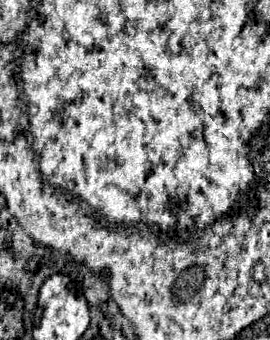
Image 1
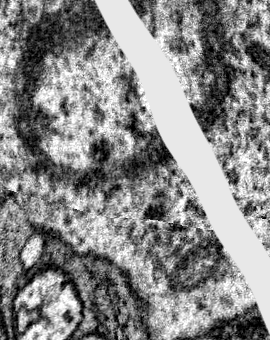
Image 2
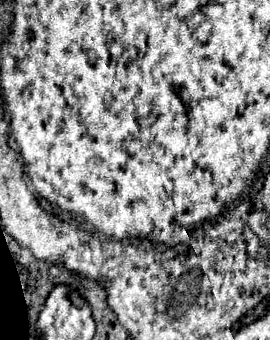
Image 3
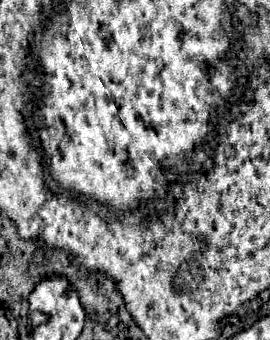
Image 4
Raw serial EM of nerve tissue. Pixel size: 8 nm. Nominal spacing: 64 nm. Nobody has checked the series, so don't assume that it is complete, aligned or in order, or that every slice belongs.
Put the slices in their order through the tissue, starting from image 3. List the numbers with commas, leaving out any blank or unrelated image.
3, 1, 4, 2

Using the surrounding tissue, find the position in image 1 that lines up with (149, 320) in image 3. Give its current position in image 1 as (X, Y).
(144, 315)

